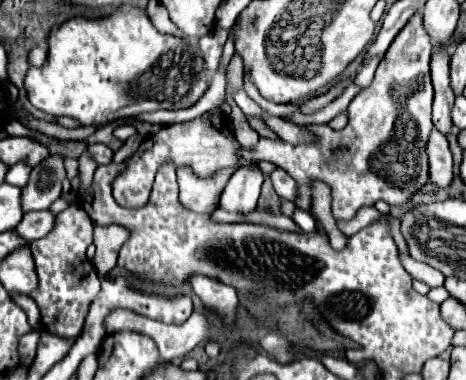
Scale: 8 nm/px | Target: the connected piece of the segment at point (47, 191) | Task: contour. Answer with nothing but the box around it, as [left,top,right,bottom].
[22,152,66,210]

